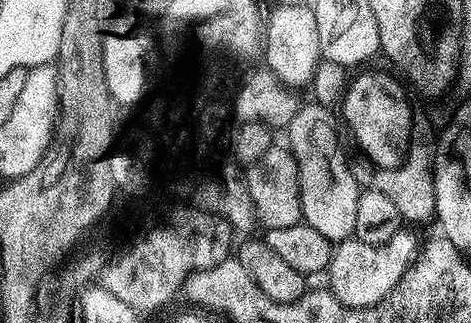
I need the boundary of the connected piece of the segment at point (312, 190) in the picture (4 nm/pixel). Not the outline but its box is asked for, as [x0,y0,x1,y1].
[285,100,361,244]

